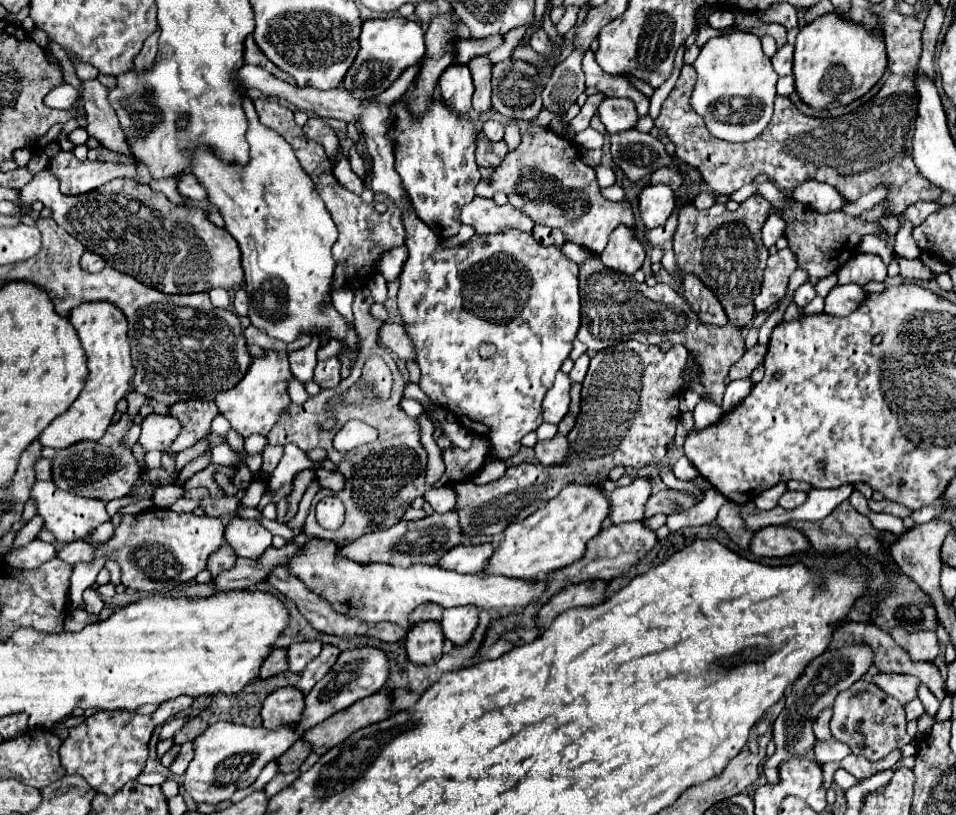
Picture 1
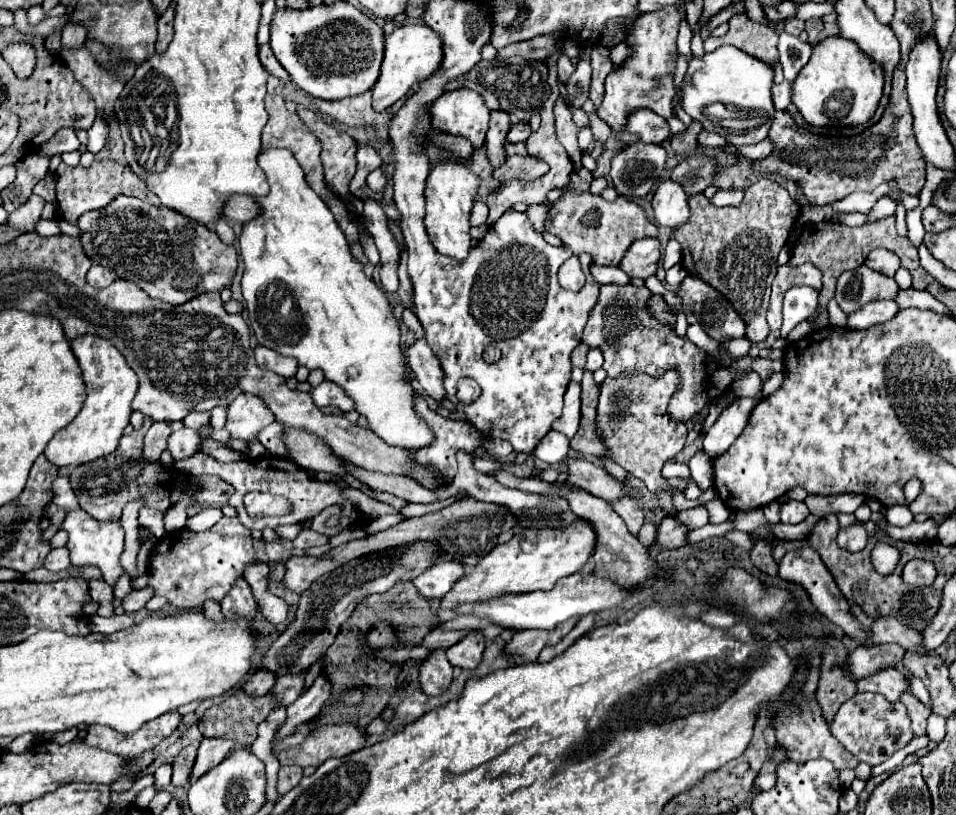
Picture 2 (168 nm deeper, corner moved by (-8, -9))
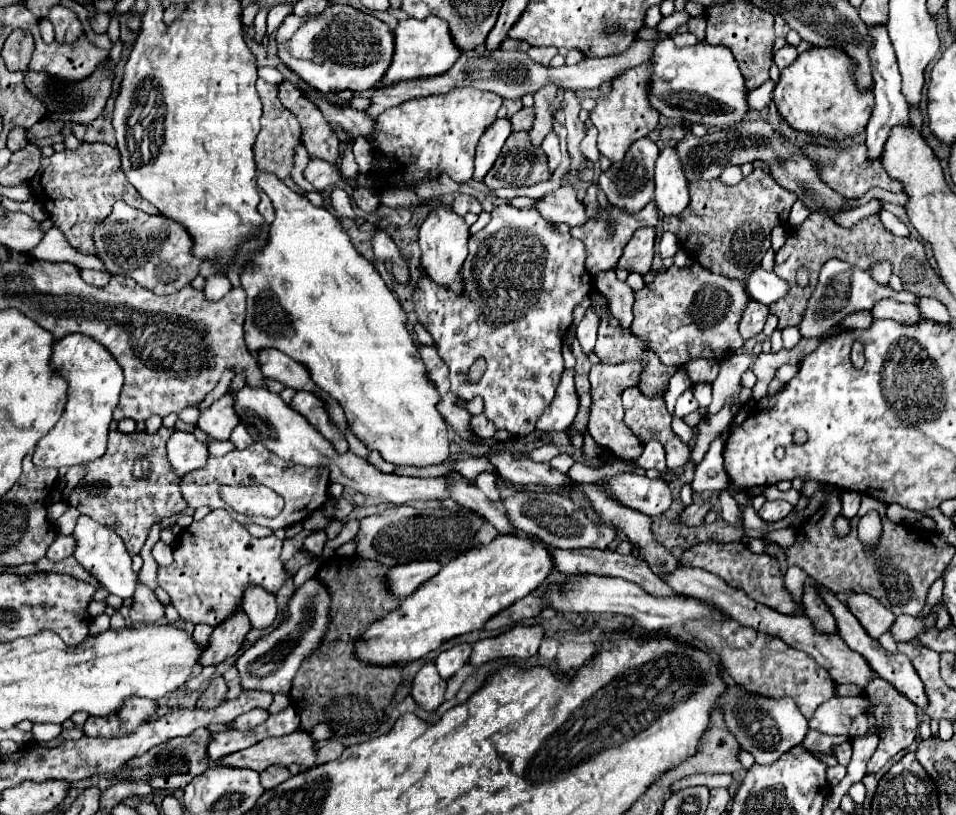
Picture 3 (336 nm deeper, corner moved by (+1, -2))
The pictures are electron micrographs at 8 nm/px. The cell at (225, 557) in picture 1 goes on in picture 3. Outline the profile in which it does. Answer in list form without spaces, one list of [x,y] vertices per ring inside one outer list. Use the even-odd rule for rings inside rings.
[[[239,607],[239,611],[235,609],[223,623],[219,623],[211,637],[209,637],[209,645],[203,653],[203,665],[217,665],[229,657],[233,657],[239,647],[243,645],[245,635],[249,633],[251,623],[245,615],[245,611]]]

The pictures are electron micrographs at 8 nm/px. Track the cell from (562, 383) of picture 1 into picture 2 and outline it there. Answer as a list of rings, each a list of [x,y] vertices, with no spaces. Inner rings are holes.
[[[570,382],[568,390],[564,394],[564,414],[552,424],[552,430],[562,432],[564,436],[572,438],[578,432],[580,424],[580,384]]]

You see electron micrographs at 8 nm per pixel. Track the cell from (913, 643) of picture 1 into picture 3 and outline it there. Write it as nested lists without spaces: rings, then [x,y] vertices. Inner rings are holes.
[[[851,595],[847,599],[847,605],[865,627],[867,635],[873,639],[879,639],[883,633],[887,633],[895,621],[895,615],[871,595]]]

